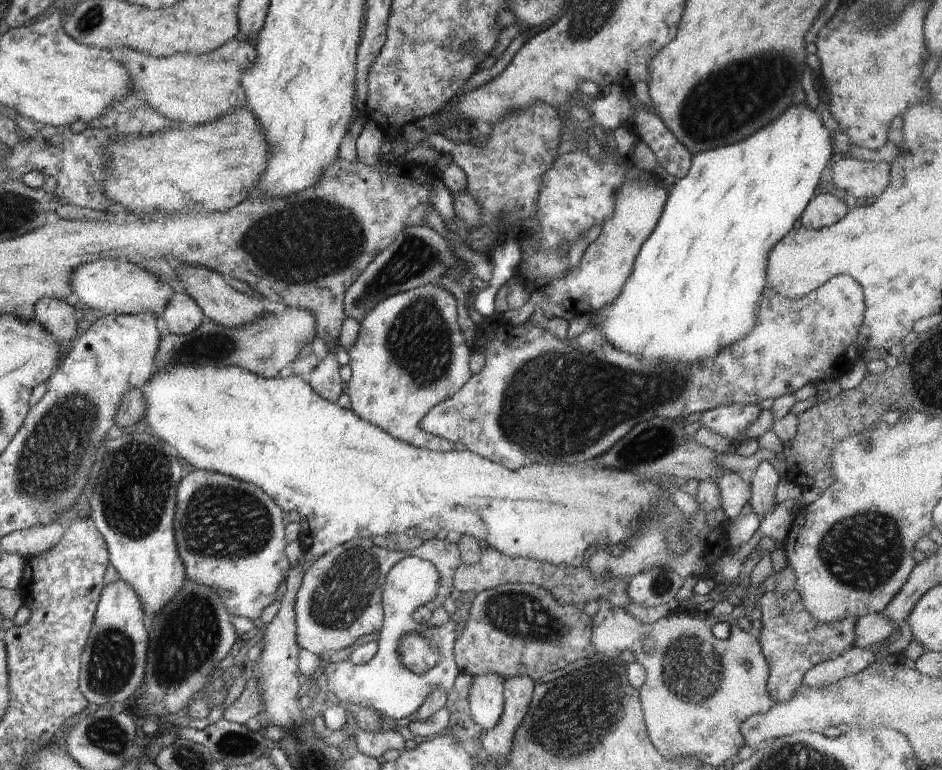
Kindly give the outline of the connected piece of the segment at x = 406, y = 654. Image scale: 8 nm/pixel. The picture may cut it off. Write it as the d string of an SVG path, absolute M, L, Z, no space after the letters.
M417 631L402 634L402 640L398 644L400 662L418 675L424 675L426 670L432 669L440 662L440 650L434 642L424 638Z

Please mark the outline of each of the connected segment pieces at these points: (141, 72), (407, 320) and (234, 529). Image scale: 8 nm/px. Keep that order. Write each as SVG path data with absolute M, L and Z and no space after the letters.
M235 37L208 54L182 52L155 58L132 48L108 48L108 52L130 72L132 93L141 96L152 110L174 125L207 124L240 106L247 108L240 76L254 64L256 52L246 38Z
M435 282L421 288L394 294L394 296L382 300L380 304L376 304L376 306L372 308L372 312L368 312L368 314L364 316L360 331L358 332L358 340L356 340L355 344L348 350L350 361L347 365L350 366L350 370L352 371L352 379L346 384L345 393L348 394L348 398L350 398L350 410L356 412L362 420L366 420L366 422L370 422L370 424L376 424L376 426L382 428L384 432L388 432L388 434L394 436L397 440L402 440L402 442L406 442L406 444L410 444L411 446L430 450L432 452L455 451L454 443L442 439L441 437L434 437L432 434L425 432L425 430L422 430L420 422L422 421L422 418L434 408L434 406L437 406L440 402L444 402L444 400L448 400L450 396L454 396L454 394L468 382L470 376L472 376L469 362L473 348L467 345L460 326L458 325L457 318L457 301L455 300L455 297L451 292Z
M201 469L182 478L176 501L174 534L186 577L218 592L230 616L242 616L252 621L260 618L264 609L276 601L276 592L291 570L285 552L284 512L256 484Z

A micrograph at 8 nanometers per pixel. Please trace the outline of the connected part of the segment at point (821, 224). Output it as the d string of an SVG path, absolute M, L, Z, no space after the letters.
M829 192L814 196L804 212L800 222L808 229L822 229L843 220L849 212L845 200Z

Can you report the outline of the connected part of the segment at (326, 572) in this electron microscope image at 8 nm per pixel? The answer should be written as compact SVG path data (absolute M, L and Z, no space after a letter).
M368 538L353 539L332 552L309 561L295 600L295 626L300 649L319 656L351 647L358 638L380 633L384 621L382 594L388 572L407 556L430 562L440 576L439 592L430 602L419 606L413 613L418 624L428 623L436 608L451 596L454 576L462 563L458 544L445 540L427 540L412 551L390 551Z

